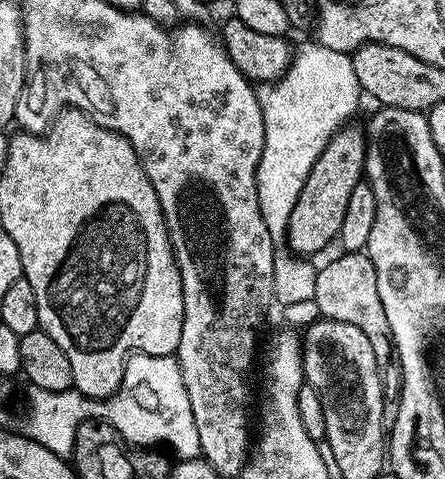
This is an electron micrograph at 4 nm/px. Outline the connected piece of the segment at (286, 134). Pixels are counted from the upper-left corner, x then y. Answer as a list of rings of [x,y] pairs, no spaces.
[[[319,41],[311,42],[295,48],[292,64],[282,78],[261,86],[258,91],[266,125],[266,141],[256,174],[258,209],[262,209],[262,221],[266,221],[266,229],[270,229],[276,245],[285,242],[290,209],[294,209],[294,201],[298,201],[298,193],[302,193],[314,161],[326,149],[330,137],[351,120],[348,118],[362,100],[351,54],[326,49]]]

